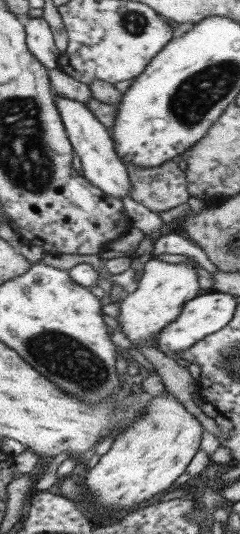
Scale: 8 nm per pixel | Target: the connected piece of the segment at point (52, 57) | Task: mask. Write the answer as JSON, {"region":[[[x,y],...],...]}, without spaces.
{"region":[[[42,17],[25,19],[28,34],[28,46],[31,52],[48,68],[57,68],[60,65],[61,52],[55,44],[53,30],[49,22]]]}

